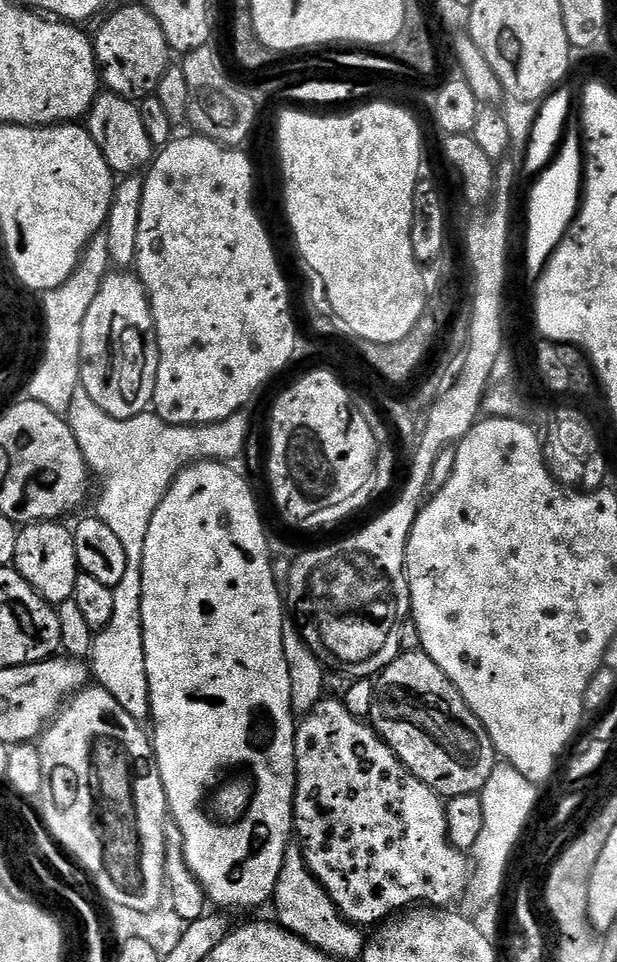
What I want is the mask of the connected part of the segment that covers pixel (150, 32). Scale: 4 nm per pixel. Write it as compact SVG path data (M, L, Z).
M143 3L128 4L120 8L100 29L94 32L96 67L100 70L103 87L116 96L141 101L153 95L162 82L162 74L170 67L170 49L158 18L150 14Z

